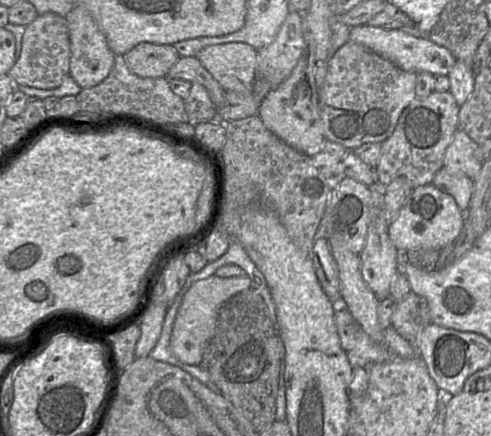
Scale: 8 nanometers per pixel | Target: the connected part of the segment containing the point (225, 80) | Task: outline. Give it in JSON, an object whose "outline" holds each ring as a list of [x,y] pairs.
{"outline":[[[231,42],[203,48],[195,55],[225,91],[250,91],[256,76],[257,50]]]}

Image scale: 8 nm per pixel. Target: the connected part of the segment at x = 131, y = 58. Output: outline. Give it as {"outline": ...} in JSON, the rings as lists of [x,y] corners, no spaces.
{"outline":[[[143,42],[124,55],[129,71],[141,78],[167,77],[170,68],[180,58],[173,45]]]}

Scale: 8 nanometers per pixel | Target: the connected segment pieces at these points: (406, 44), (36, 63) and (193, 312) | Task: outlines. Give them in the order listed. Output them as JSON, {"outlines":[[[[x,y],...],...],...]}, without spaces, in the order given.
{"outlines":[[[[368,24],[350,28],[349,41],[363,45],[406,72],[429,72],[449,76],[456,59],[445,47],[432,42],[429,37],[415,36],[404,29],[385,29]]],[[[52,12],[38,15],[32,23],[26,26],[22,37],[21,53],[8,75],[16,87],[56,88],[69,74],[70,54],[69,29],[66,18]]],[[[212,275],[194,282],[184,294],[173,324],[170,347],[174,356],[182,363],[198,365],[206,345],[215,333],[220,307],[232,296],[250,286],[251,280],[247,275],[236,277]]]]}

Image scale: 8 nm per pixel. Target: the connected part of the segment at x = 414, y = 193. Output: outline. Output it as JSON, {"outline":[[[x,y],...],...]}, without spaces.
{"outline":[[[432,183],[419,185],[411,190],[397,216],[390,222],[389,238],[398,250],[417,248],[442,249],[454,243],[464,225],[464,212],[455,199]]]}

